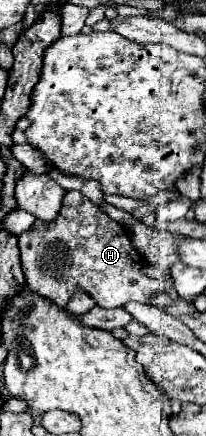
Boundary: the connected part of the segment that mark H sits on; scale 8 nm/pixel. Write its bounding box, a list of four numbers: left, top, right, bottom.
[18,191,154,307]

